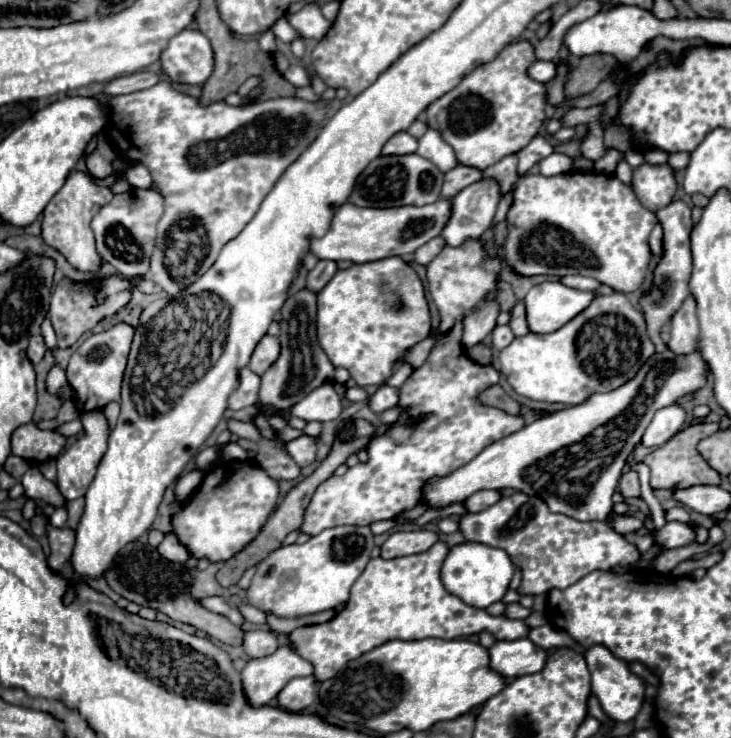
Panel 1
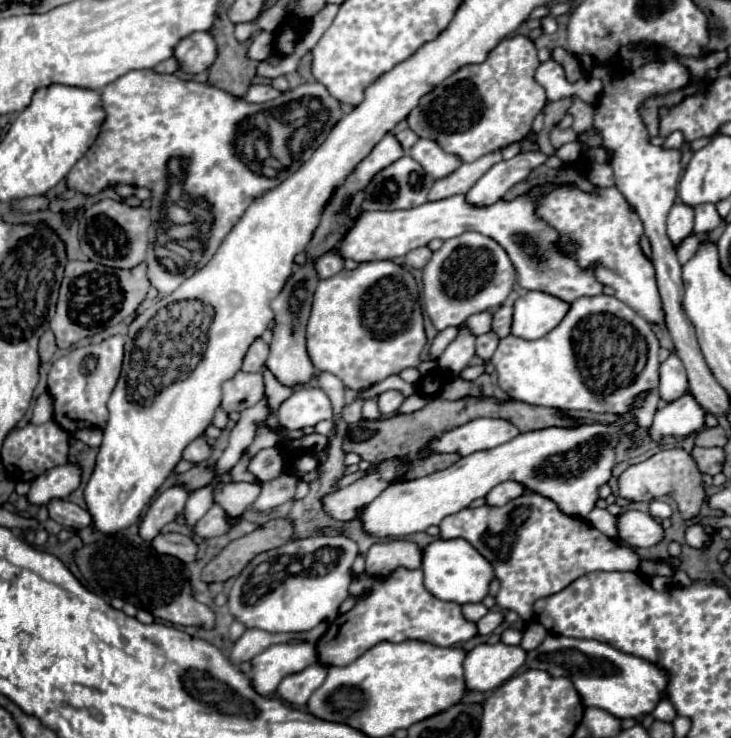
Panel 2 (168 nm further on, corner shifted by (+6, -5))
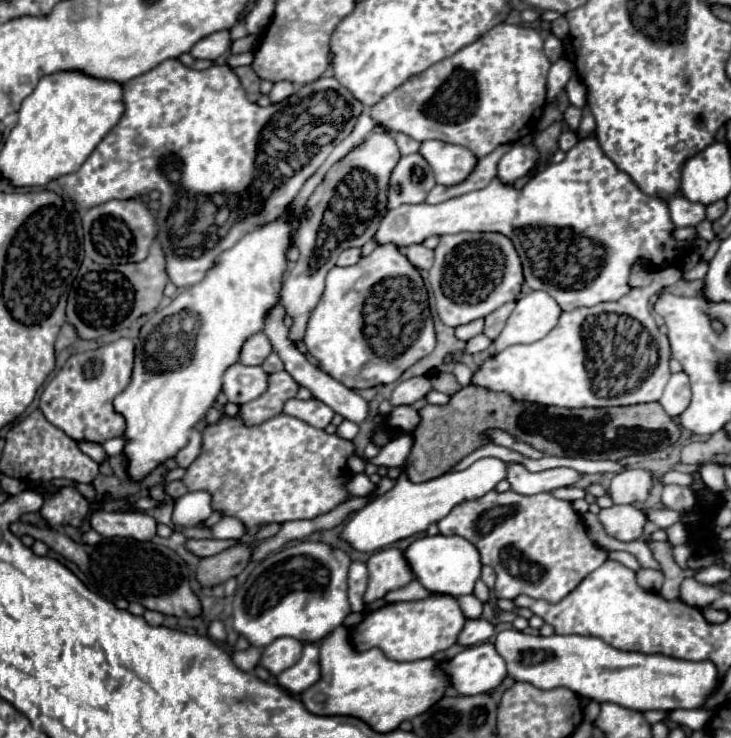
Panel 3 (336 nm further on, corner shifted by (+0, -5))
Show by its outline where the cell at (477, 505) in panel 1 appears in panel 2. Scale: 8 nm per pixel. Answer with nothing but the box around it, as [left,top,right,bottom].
[486,481,524,507]

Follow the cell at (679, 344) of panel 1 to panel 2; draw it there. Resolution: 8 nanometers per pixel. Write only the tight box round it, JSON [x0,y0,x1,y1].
[660,351,688,401]

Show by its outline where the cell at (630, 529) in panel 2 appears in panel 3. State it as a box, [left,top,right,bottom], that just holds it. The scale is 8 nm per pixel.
[598,505,646,543]

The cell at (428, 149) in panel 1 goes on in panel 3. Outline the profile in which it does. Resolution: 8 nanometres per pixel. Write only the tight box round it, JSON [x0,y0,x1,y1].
[420,141,476,185]

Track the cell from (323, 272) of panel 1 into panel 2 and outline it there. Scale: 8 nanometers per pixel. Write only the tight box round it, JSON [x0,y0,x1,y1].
[314,255,344,279]

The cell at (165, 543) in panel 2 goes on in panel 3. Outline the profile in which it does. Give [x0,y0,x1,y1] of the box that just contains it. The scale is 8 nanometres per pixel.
[186,539,238,557]

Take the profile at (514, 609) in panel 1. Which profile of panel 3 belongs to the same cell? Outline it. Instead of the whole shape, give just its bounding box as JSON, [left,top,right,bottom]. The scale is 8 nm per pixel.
[458,619,494,645]

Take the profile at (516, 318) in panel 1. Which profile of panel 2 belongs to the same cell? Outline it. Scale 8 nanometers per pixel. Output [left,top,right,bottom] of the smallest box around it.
[492,305,512,337]

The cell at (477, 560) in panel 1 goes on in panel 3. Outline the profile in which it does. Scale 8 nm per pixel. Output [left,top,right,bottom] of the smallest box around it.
[404,535,480,597]

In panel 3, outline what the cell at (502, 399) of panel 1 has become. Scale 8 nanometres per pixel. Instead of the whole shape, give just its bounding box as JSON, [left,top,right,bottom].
[430,373,462,395]

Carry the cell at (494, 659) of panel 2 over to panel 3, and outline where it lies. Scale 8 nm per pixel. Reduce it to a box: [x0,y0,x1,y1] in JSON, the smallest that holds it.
[440,643,506,695]

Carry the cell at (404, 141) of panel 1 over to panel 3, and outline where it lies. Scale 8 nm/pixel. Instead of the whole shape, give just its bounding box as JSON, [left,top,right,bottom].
[282,133,400,343]

